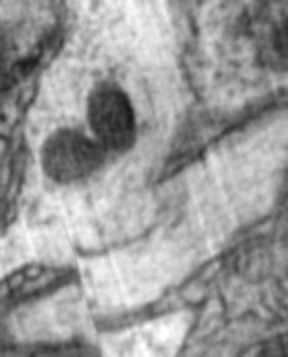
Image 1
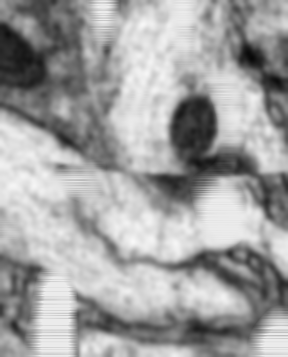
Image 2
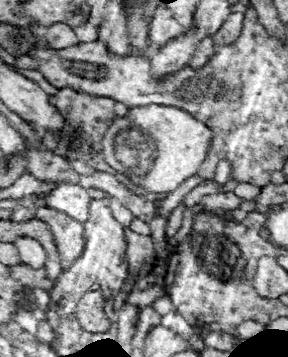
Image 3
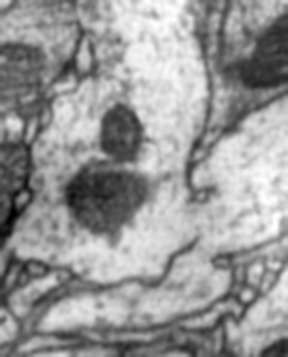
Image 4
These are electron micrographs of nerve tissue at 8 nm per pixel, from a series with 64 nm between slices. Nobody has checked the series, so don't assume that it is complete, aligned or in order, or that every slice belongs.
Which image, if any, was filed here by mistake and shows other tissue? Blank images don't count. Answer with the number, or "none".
3

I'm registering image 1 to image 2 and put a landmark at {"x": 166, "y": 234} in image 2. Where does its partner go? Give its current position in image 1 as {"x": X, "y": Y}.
{"x": 94, "y": 222}

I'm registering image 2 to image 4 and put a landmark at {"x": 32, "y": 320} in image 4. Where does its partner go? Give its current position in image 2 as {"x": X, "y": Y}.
{"x": 243, "y": 302}

